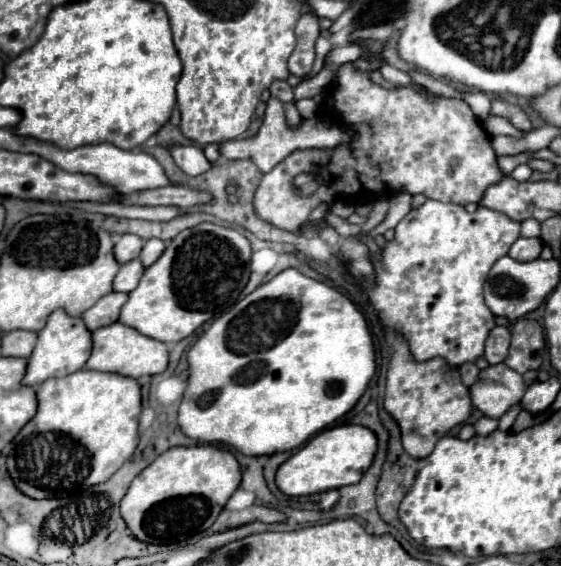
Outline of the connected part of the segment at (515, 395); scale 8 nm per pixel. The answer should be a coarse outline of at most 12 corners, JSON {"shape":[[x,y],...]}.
{"shape":[[496,364],[470,388],[472,404],[500,420],[526,392],[522,374]]}

